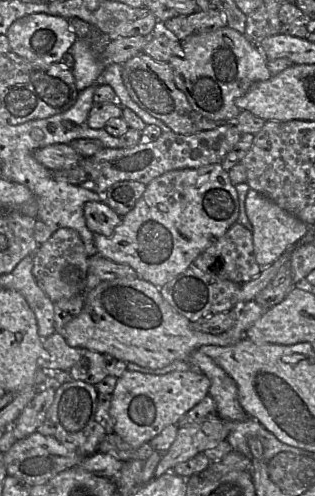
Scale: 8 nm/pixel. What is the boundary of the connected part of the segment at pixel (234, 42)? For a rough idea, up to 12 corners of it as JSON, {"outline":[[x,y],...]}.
{"outline":[[232,28],[181,41],[169,63],[197,113],[234,123],[235,100],[272,77]]}

